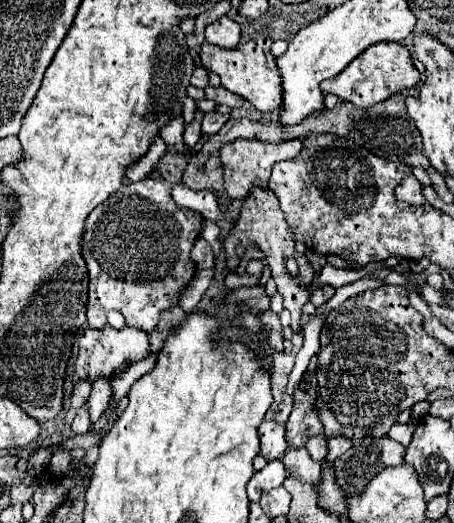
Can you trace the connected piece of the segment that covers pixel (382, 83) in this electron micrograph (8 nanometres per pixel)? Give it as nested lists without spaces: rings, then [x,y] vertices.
[[[382,42],[382,44],[372,44],[370,48],[366,48],[366,52],[362,52],[362,56],[358,56],[358,60],[350,62],[336,78],[324,80],[320,84],[320,88],[322,88],[322,92],[336,94],[356,106],[368,108],[368,106],[374,106],[382,100],[390,98],[392,94],[400,92],[402,88],[412,88],[418,80],[420,80],[420,72],[416,70],[408,48],[404,48],[398,42]]]

